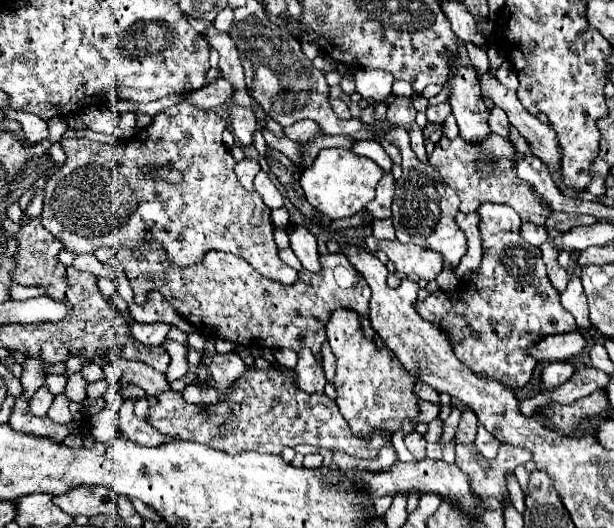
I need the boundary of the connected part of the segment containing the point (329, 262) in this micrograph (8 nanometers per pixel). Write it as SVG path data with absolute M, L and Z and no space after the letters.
M149 241L147 247L141 247L141 251L125 251L121 247L117 251L117 259L131 283L137 305L147 301L145 291L155 289L197 329L197 333L231 341L235 347L253 345L257 349L309 349L321 359L321 345L326 340L325 325L337 309L351 309L359 313L361 333L367 339L375 339L375 329L367 319L371 289L341 251L321 255L321 275L303 271L299 273L297 283L289 287L281 287L279 283L265 279L245 259L221 251L209 251L201 263L181 269L167 263L165 251L159 243Z

